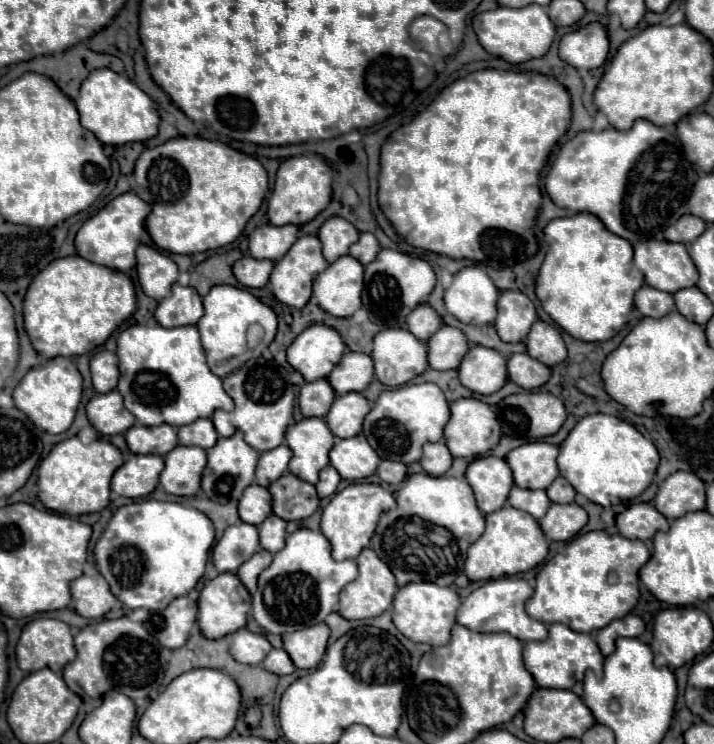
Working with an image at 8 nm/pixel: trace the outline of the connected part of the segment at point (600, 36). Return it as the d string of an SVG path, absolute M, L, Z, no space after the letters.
M593 22L585 28L569 32L559 42L559 56L577 70L603 66L609 54L609 38L601 24Z

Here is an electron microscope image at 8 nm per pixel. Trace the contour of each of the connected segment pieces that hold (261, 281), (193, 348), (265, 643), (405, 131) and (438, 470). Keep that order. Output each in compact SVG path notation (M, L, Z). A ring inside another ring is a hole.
M243 256L233 264L233 274L245 288L263 288L269 282L271 270L271 260L253 260L251 256Z
M129 326L117 338L117 356L121 370L117 390L125 400L125 408L143 426L185 426L199 418L211 418L217 408L233 410L233 400L223 390L221 378L207 366L195 326Z
M237 630L229 638L229 652L241 664L257 666L269 654L271 644L263 634L253 634L249 630Z
M479 70L469 74L467 78L455 80L447 86L419 116L415 116L409 124L397 128L381 148L381 172L379 172L379 208L393 224L395 232L415 248L423 248L441 256L458 259L467 258L475 262L483 262L491 268L513 266L523 262L527 256L537 252L537 240L531 232L531 224L537 214L537 206L541 206L539 192L539 172L545 166L545 160L557 140L565 134L571 122L571 98L569 92L555 80L537 72L511 72L511 70Z
M429 442L423 446L423 458L419 462L427 474L443 476L451 468L453 456L449 448L445 448L445 442Z

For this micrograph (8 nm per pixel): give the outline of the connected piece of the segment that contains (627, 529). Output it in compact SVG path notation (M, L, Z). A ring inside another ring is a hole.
M633 504L617 516L617 528L625 538L649 540L655 532L667 532L669 522L653 504Z

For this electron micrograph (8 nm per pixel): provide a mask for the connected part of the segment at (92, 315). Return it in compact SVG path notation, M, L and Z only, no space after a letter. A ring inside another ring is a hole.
M81 256L57 258L31 282L25 302L25 330L33 348L45 356L89 354L105 344L111 332L135 312L133 282L113 268L93 264Z

